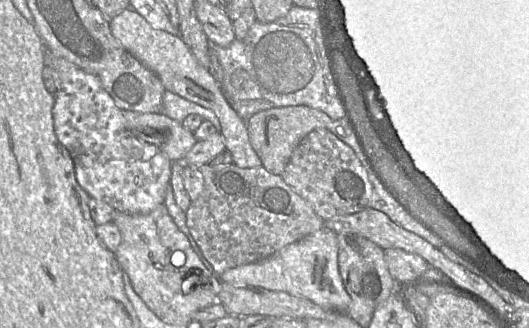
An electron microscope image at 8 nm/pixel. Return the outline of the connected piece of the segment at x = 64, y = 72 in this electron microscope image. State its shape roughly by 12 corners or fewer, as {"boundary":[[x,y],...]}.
{"boundary":[[51,52],[55,134],[89,197],[164,204],[172,162],[96,76]]}

